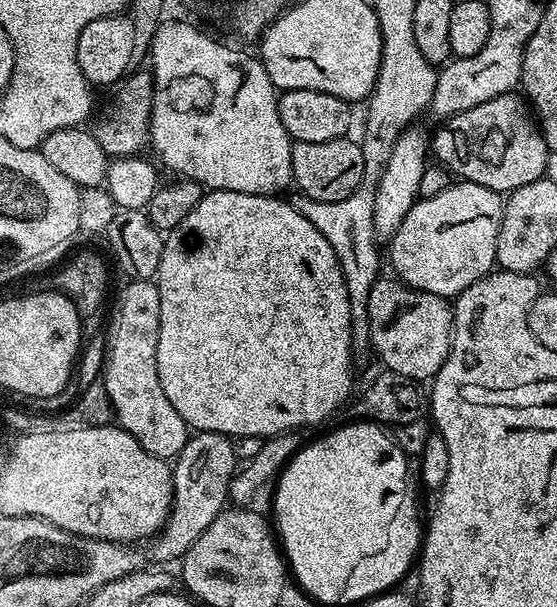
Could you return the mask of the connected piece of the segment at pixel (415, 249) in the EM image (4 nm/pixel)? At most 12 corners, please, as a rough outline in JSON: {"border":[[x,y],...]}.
{"border":[[450,184],[388,242],[393,276],[457,297],[495,268],[503,194]]}

